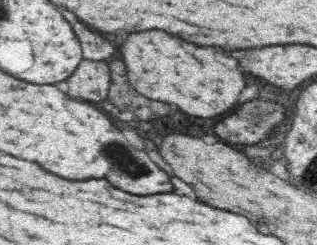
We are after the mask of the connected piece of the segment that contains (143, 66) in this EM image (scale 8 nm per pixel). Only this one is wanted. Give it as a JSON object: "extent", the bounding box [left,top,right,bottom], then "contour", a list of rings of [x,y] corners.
{"extent":[116,29,246,117],"contour":[[[160,29],[130,33],[116,55],[124,62],[128,79],[138,93],[162,103],[178,105],[184,113],[194,117],[228,113],[246,87],[238,61],[228,57],[220,47],[196,47]]]}

